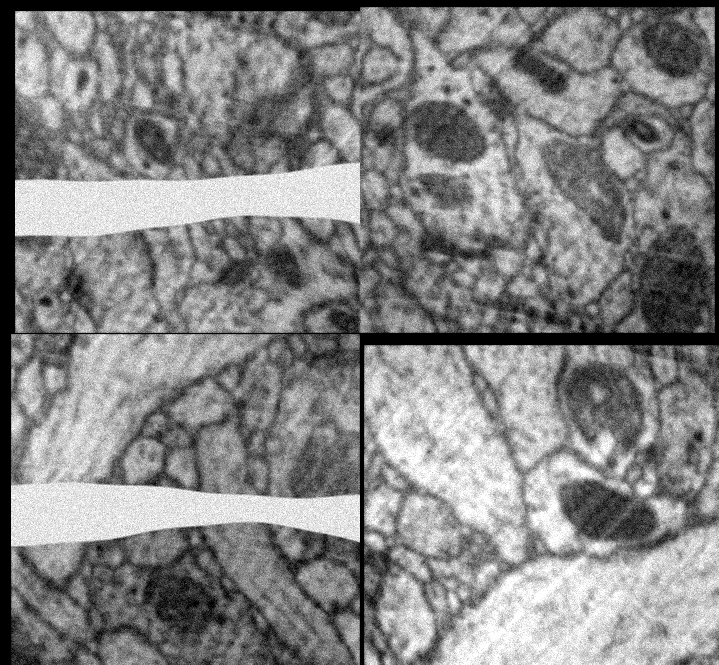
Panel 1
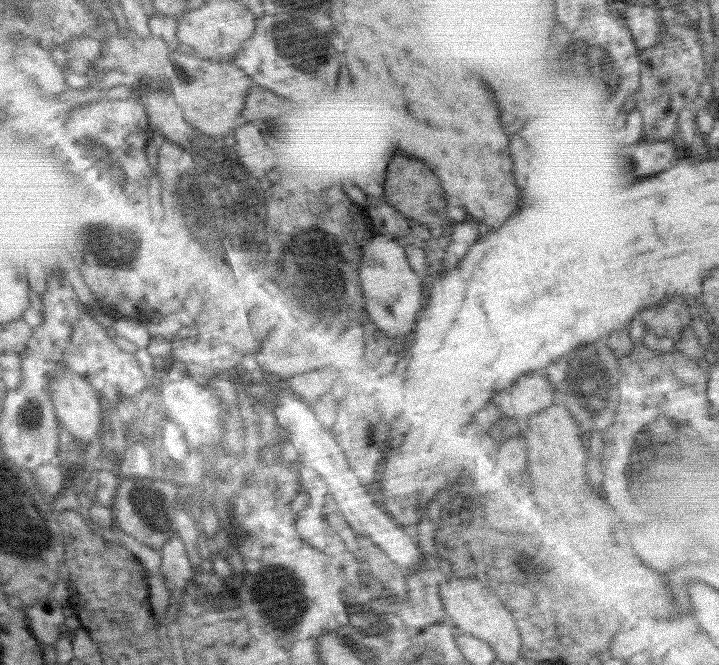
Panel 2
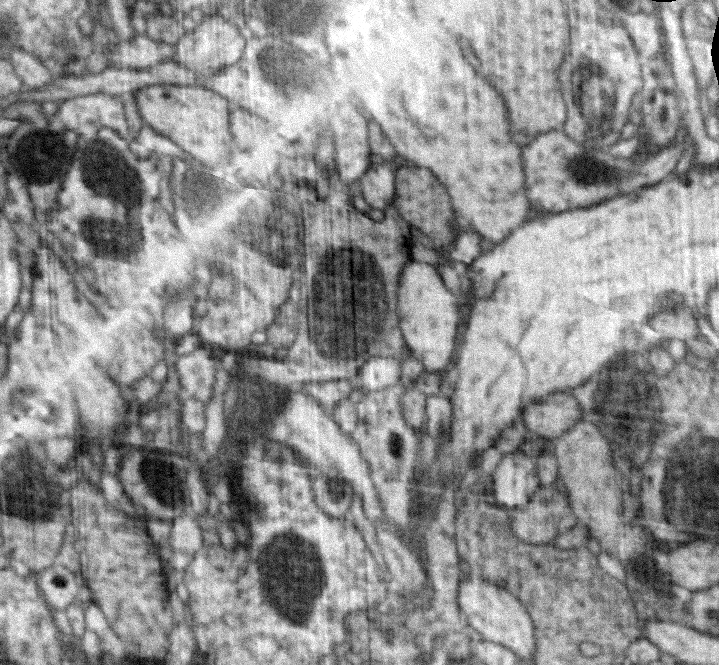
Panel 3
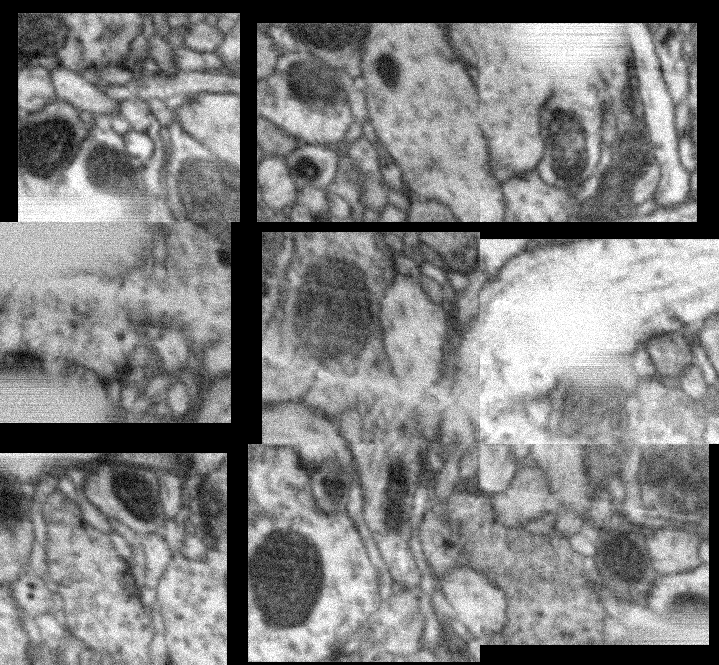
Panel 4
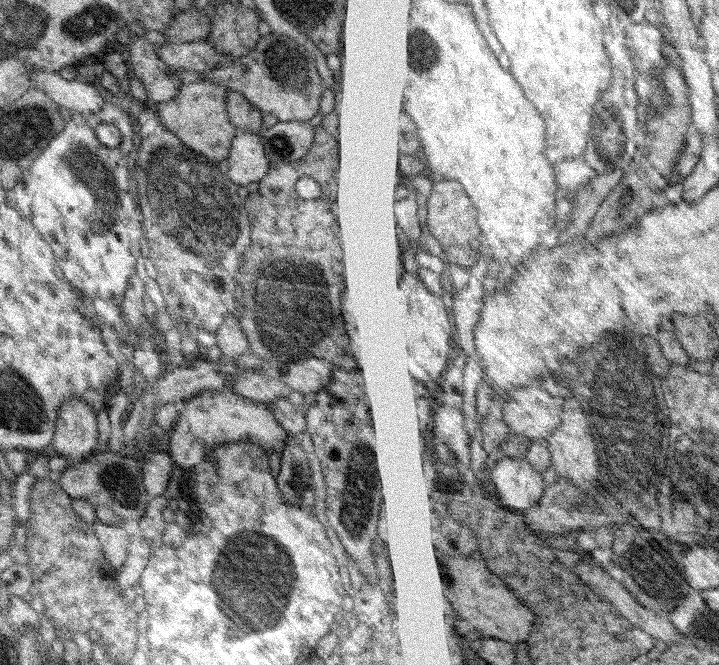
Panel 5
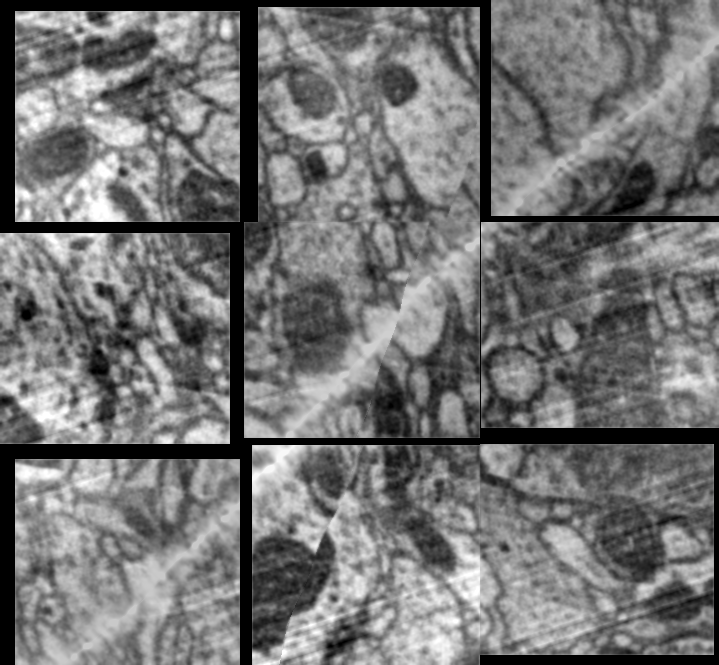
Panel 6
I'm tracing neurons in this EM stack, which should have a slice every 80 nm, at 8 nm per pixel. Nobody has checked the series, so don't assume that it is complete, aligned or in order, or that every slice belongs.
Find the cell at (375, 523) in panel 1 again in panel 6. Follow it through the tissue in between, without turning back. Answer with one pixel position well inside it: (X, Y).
(383, 233)

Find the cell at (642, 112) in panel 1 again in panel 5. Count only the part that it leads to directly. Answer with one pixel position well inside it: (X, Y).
(249, 119)

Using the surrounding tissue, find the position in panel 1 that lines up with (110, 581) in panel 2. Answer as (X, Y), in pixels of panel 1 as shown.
(112, 262)

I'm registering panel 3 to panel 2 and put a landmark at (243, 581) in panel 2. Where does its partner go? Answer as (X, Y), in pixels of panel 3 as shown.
(256, 555)

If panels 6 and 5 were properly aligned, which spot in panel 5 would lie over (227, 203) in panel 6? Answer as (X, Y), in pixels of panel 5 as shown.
(194, 174)

